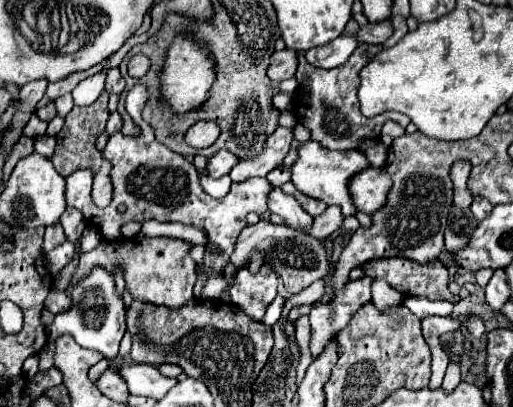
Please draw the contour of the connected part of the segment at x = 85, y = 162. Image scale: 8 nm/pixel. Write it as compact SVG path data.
M103 90L101 96L91 106L73 106L73 110L65 116L63 138L61 138L61 134L57 136L57 148L55 148L55 154L51 158L53 166L57 168L57 172L61 176L69 176L71 172L81 170L81 168L93 170L93 174L95 174L95 204L99 208L105 208L111 202L109 194L113 194L113 186L109 180L111 164L109 164L109 160L103 158L103 152L97 148L97 136L101 132L105 132L105 124L109 118L107 100L109 100L109 92Z

